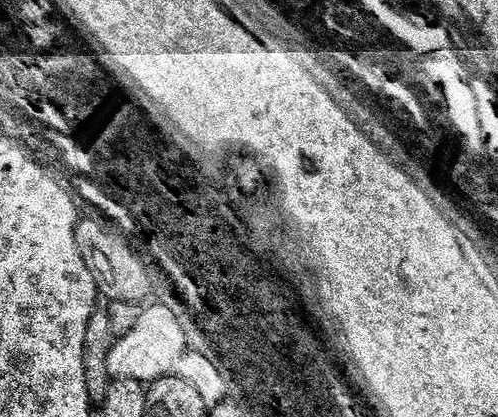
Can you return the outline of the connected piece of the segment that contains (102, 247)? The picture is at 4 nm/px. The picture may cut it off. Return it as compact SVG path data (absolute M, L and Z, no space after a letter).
M82 217L77 223L77 231L75 232L75 240L79 244L79 252L83 256L83 260L87 264L87 268L91 272L91 276L97 285L98 295L102 299L109 302L125 301L134 303L144 303L144 298L149 294L149 270L141 263L142 255L129 247L128 237L112 234L107 227L101 222L96 222L93 218Z

